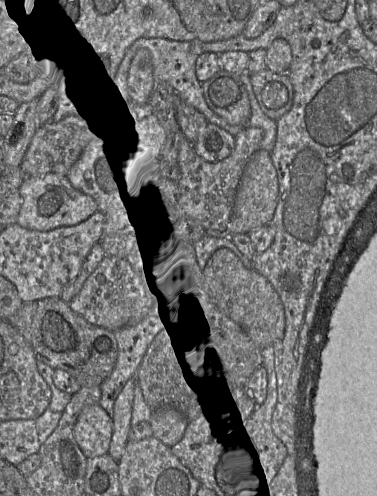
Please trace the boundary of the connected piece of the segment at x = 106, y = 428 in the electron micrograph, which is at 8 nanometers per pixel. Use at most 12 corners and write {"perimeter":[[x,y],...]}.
{"perimeter":[[83,408],[74,436],[88,459],[108,454],[113,419]]}

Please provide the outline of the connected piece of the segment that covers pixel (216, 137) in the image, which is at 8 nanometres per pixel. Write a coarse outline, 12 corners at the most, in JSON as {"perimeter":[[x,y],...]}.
{"perimeter":[[207,124],[192,145],[204,162],[217,163],[234,149],[229,132]]}

